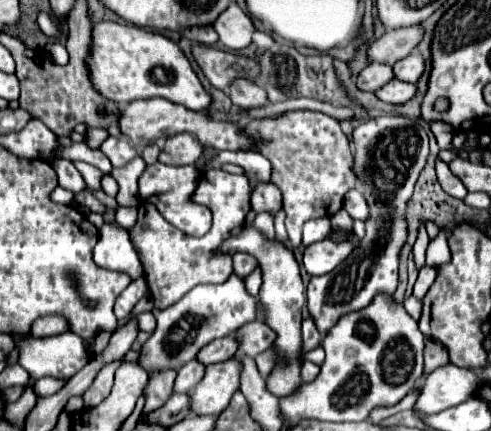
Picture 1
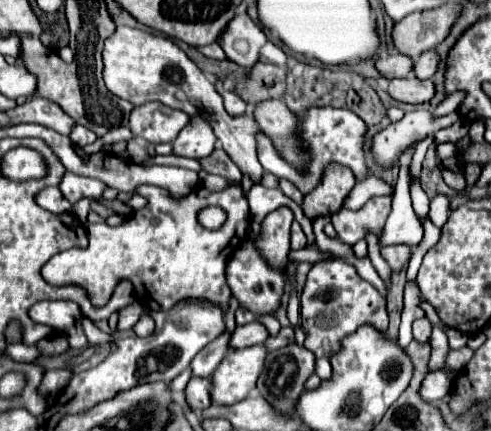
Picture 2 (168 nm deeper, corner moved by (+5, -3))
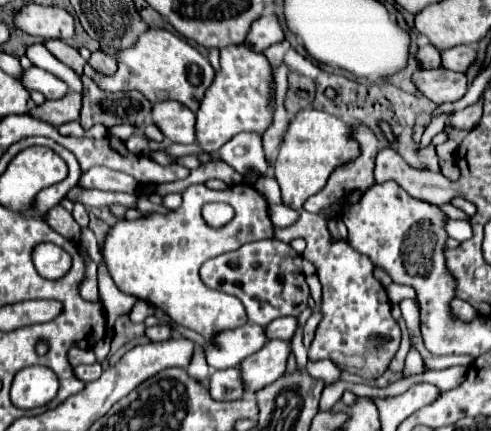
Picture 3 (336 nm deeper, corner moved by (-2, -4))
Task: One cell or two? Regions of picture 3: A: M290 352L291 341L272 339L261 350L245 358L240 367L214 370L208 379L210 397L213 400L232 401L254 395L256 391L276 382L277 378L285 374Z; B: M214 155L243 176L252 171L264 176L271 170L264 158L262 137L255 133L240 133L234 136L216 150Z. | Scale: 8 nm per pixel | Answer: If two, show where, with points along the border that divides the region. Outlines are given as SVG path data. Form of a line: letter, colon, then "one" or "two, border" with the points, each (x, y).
A: two, border (240, 367), (240, 377), (243, 380), (244, 392), (246, 394)
B: one

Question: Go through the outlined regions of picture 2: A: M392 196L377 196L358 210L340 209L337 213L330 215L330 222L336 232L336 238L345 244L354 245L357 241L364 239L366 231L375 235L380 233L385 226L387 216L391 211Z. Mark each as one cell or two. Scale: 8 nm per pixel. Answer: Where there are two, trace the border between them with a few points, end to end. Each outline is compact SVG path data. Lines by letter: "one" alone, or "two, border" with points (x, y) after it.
A: one

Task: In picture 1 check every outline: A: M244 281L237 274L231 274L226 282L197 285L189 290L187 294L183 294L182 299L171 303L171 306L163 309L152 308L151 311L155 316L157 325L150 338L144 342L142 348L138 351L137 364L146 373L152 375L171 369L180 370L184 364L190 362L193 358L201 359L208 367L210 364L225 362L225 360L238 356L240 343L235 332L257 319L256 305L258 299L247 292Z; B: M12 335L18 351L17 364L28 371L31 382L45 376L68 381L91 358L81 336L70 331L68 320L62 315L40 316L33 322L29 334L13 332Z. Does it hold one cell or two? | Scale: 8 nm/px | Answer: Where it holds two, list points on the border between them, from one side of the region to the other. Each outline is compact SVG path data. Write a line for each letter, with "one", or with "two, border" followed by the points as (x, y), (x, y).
A: two, border (234, 335), (227, 334), (212, 340), (196, 355), (197, 357)
B: two, border (69, 331), (66, 330), (61, 333), (41, 337), (27, 334)

